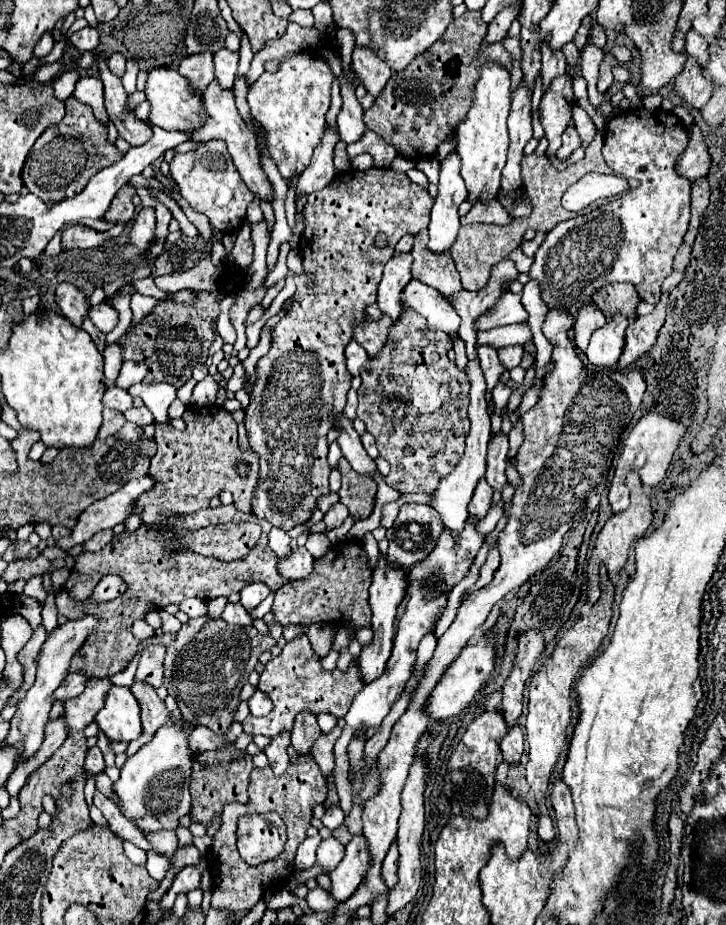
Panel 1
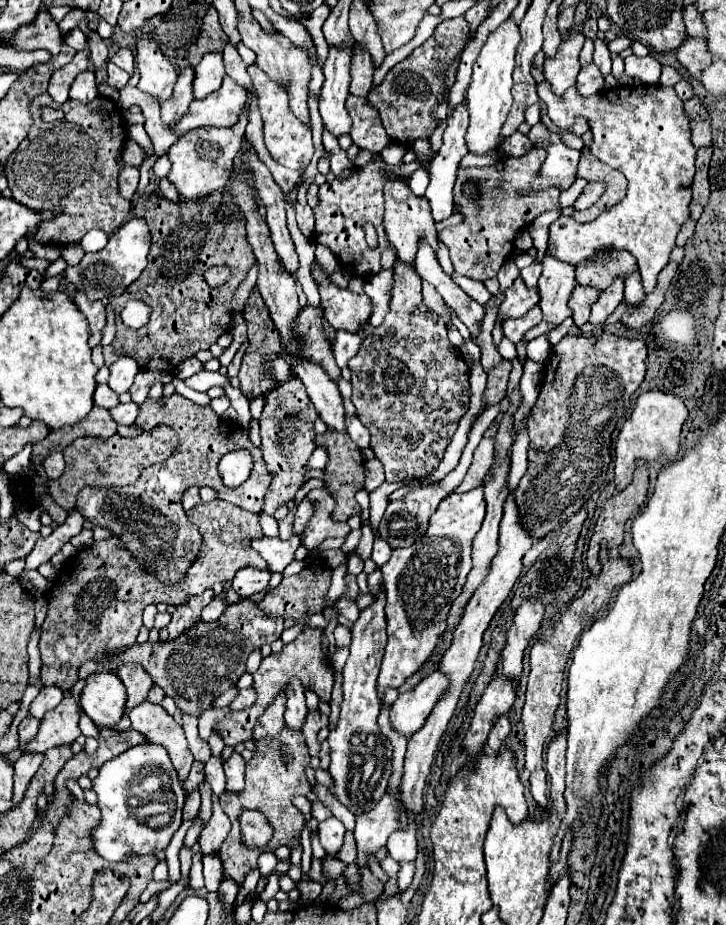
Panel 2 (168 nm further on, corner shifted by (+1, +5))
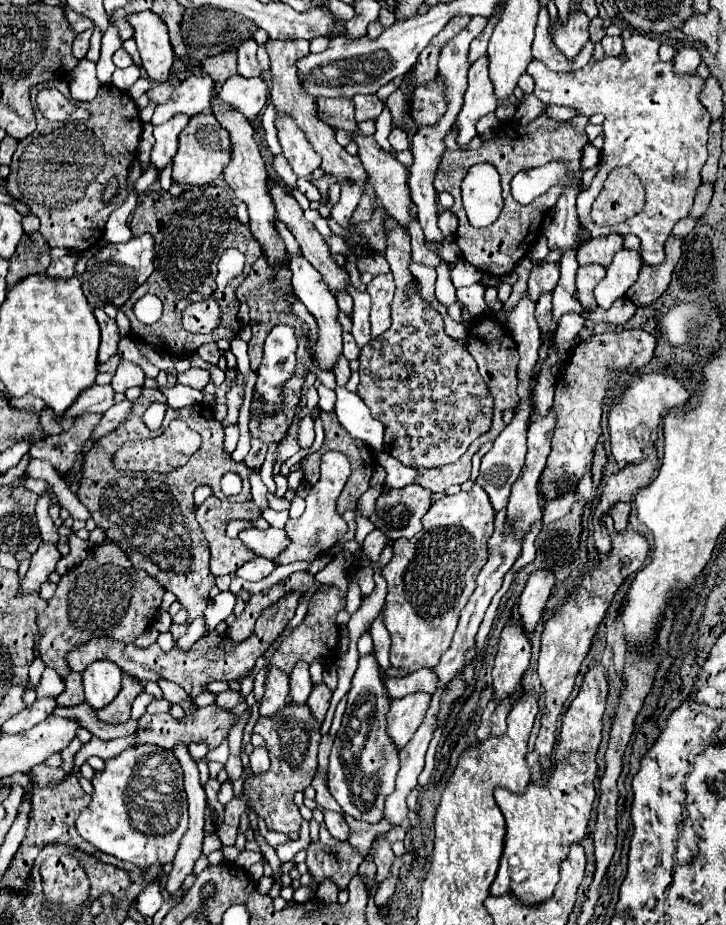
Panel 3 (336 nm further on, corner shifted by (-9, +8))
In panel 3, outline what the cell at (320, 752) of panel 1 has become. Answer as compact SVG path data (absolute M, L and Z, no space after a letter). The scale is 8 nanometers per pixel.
M322 682L322 684L314 684L314 688L306 700L306 704L312 710L312 716L316 716L320 722L326 716L326 710L330 706L330 698L332 698L332 690Z

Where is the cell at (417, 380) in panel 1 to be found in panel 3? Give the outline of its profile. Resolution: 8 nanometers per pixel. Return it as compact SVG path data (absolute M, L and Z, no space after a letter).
M384 218L386 232L386 260L390 264L390 272L394 274L396 294L392 300L392 326L378 338L370 340L360 352L360 384L358 396L370 408L372 416L380 420L386 428L384 432L384 448L398 458L404 466L422 466L422 468L438 468L456 462L474 442L474 438L482 436L490 430L492 424L492 408L494 398L488 392L486 382L482 380L474 358L466 352L466 348L454 342L444 332L442 316L422 300L422 296L402 296L402 288L410 284L414 278L408 270L412 262L410 254L410 236L406 228L402 228L394 218Z

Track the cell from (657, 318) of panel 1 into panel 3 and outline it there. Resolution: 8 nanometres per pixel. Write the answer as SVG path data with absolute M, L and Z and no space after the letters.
M670 236L666 240L666 244L664 244L664 250L666 250L664 262L658 264L658 266L642 264L642 270L638 274L638 280L626 292L626 296L636 306L648 306L648 304L652 304L656 298L660 298L664 294L664 290L670 284L672 270L674 270L676 262L682 256L682 248L680 246L682 246L682 240L676 238L676 236Z

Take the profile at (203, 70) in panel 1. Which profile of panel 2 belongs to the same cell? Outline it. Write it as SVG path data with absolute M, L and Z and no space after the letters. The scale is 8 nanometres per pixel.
M184 67L180 71L172 99L168 99L168 103L162 103L162 123L164 123L164 127L168 127L168 123L176 123L176 119L180 119L188 111L188 105L194 99L192 83L194 83L194 69Z

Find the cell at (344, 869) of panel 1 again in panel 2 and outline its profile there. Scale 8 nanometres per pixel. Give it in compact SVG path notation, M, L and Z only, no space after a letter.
M384 795L380 803L376 803L376 809L366 811L356 817L356 829L354 839L358 847L358 867L368 869L368 861L376 857L376 853L386 847L386 841L390 833L398 831L398 813L396 813L396 801L390 795Z

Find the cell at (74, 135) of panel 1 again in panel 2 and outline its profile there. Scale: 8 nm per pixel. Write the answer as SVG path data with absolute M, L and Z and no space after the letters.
M98 97L86 105L70 99L62 105L62 111L64 111L64 119L52 123L44 123L42 119L34 117L28 137L20 143L20 147L8 157L4 165L8 187L12 189L12 197L16 197L16 201L32 209L40 209L40 207L48 209L48 207L56 207L56 203L64 203L64 207L68 207L64 215L56 217L54 221L46 221L38 227L34 239L44 245L78 243L90 229L102 229L104 233L110 235L128 219L132 209L132 203L120 195L118 169L116 169L116 155L124 147L124 133L126 133L122 121L122 109L106 97Z

